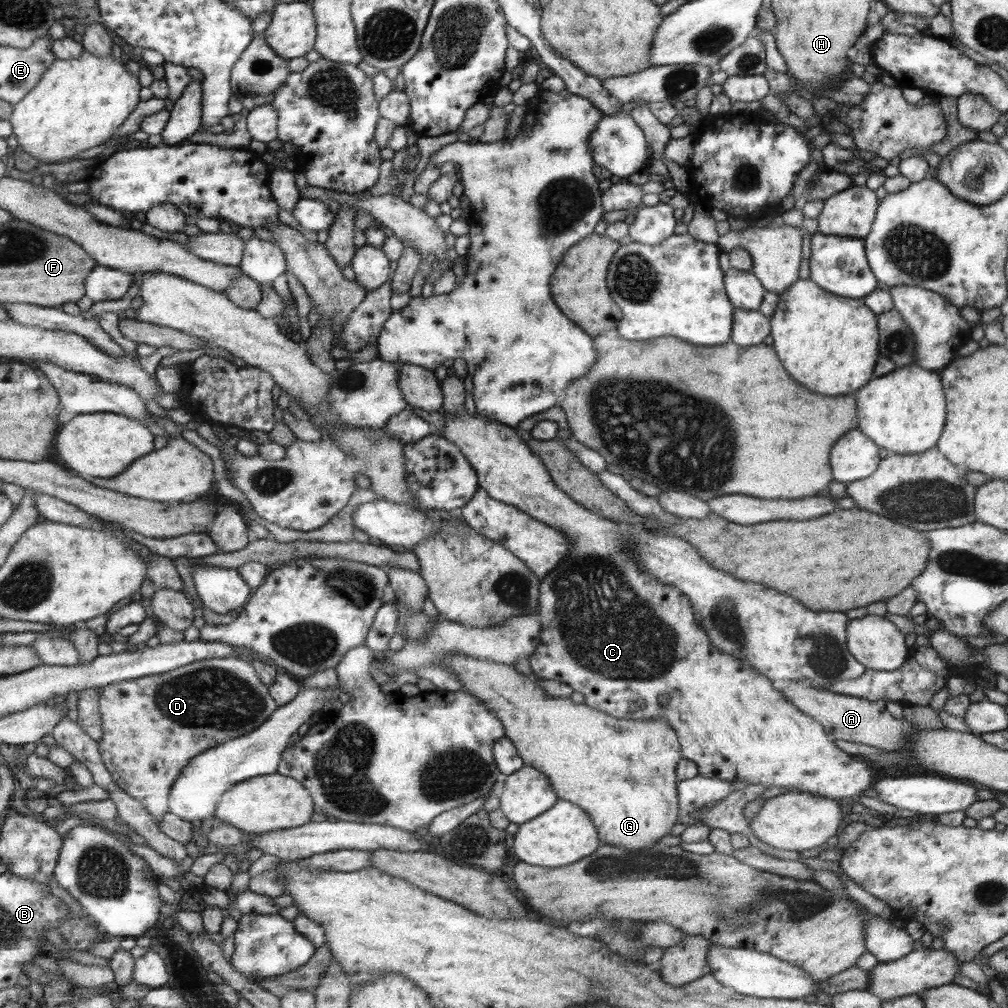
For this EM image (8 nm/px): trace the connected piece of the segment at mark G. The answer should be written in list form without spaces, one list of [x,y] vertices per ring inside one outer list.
[[[463,655],[443,657],[438,664],[452,669],[462,681],[462,690],[490,707],[505,726],[505,736],[514,743],[526,765],[539,769],[552,782],[562,800],[586,808],[598,820],[601,843],[639,851],[654,845],[670,832],[678,818],[677,766],[683,758],[678,733],[666,720],[625,720],[607,716],[586,703],[554,698],[544,692],[533,675],[518,672],[512,664],[479,660]]]

